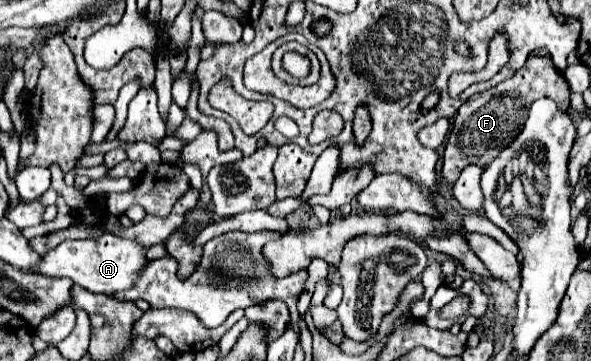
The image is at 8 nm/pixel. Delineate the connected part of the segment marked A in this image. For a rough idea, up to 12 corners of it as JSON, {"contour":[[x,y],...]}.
{"contour":[[113,234],[65,240],[31,272],[93,294],[127,290],[145,248]]}

